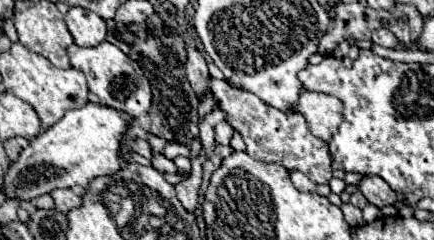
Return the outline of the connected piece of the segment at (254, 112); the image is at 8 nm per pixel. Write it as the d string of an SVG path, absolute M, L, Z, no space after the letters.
M211 79L209 87L211 87L211 93L213 93L217 105L229 115L231 127L243 135L247 153L253 159L265 161L265 163L281 163L287 171L299 169L313 183L329 183L329 179L333 175L331 175L331 155L329 155L327 143L309 133L307 121L301 113L297 113L297 111L283 113L283 111L263 103L251 91L231 87L227 81Z

